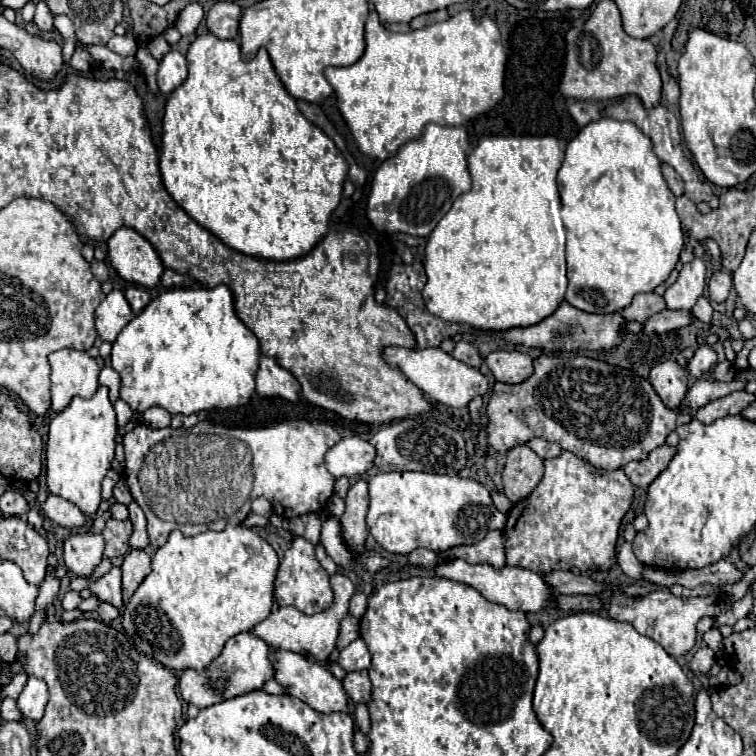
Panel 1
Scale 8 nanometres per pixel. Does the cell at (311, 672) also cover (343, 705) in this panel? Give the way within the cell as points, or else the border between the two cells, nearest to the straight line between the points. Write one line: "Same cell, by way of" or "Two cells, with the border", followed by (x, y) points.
Same cell, by way of (331, 685)

